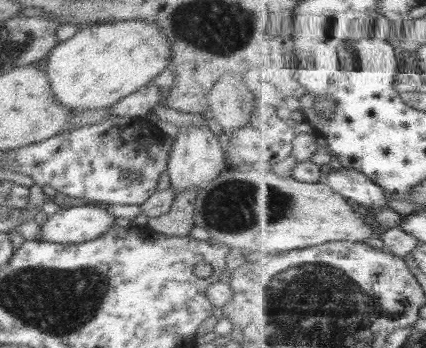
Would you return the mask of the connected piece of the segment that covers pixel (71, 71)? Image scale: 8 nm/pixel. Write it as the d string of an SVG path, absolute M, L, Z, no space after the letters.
M140 19L113 21L111 23L90 23L79 26L75 34L65 41L58 42L44 59L49 89L56 102L76 112L106 109L122 97L137 91L170 64L171 50L165 34L155 24Z

